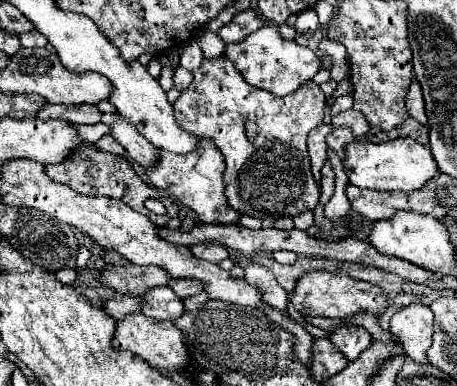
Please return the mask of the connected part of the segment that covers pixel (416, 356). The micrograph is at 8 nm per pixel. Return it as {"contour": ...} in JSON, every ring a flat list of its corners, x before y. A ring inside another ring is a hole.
{"contour":[[410,304,400,308,390,320,390,332,402,342,406,356,414,362,428,364,426,350,432,342,434,314,426,304]]}

